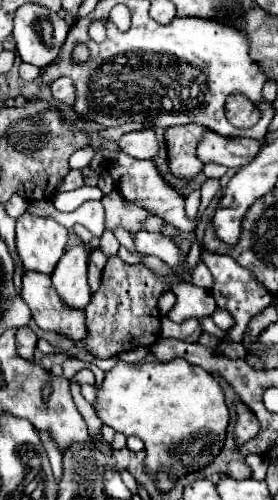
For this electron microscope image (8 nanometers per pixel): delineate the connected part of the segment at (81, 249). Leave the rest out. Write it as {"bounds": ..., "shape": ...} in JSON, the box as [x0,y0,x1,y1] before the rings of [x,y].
{"bounds":[52,237,100,309],"shape":[[[94,237],[88,243],[80,243],[76,247],[66,249],[66,253],[62,255],[60,263],[56,265],[54,273],[52,273],[52,285],[56,287],[58,295],[62,297],[62,301],[74,309],[84,309],[92,297],[90,287],[88,287],[88,255],[92,253],[94,247],[99,247],[100,238]]]}

